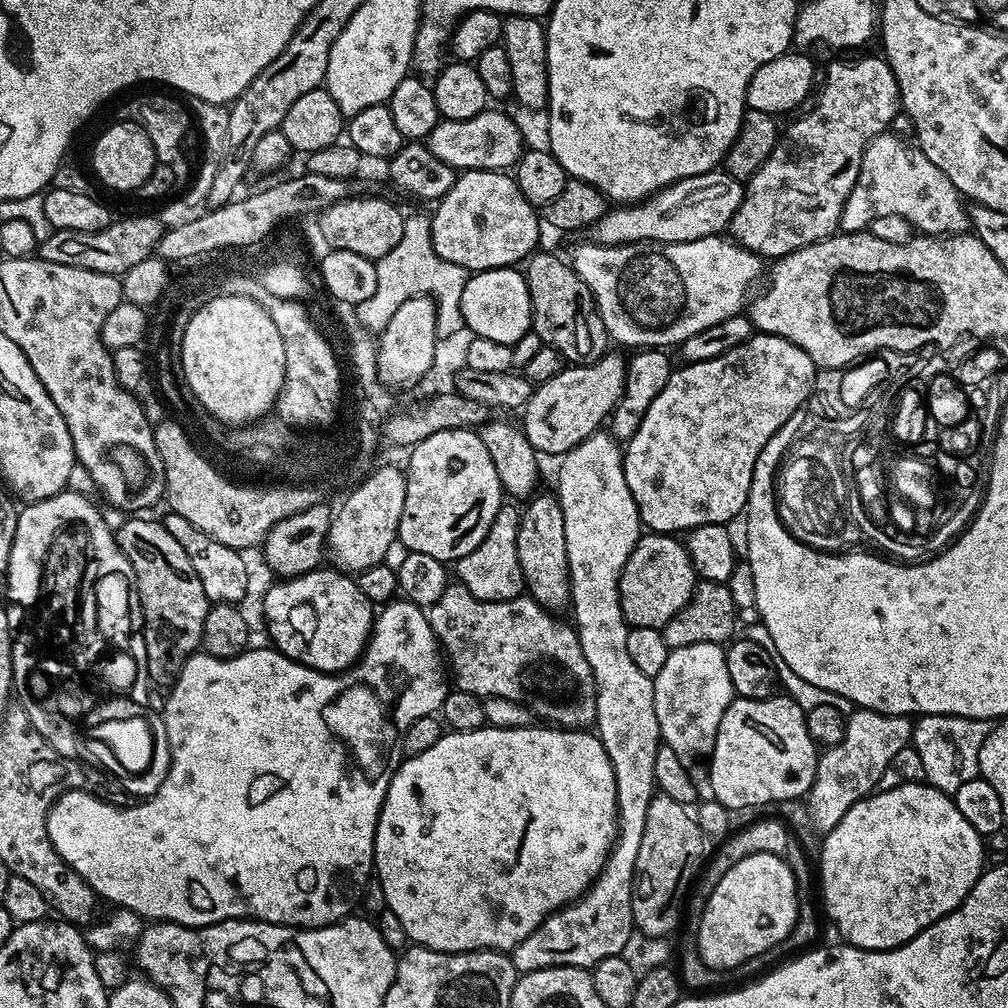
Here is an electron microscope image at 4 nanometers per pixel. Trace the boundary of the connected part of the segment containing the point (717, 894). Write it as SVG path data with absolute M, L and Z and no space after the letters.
M754 853L752 857L742 858L734 866L730 866L726 874L722 874L722 882L715 884L710 895L703 901L704 913L701 914L700 925L694 933L696 951L700 953L706 966L721 970L739 969L747 960L770 951L776 943L782 942L791 934L792 928L798 923L796 876L786 861L784 856Z

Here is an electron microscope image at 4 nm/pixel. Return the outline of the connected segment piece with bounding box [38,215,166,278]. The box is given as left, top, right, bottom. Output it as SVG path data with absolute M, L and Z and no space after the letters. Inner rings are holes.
M155 215L128 216L125 220L119 220L102 230L91 232L88 236L86 230L74 230L74 234L72 230L62 230L62 234L57 234L54 230L54 238L46 242L46 248L38 248L38 254L46 254L46 258L54 258L54 262L64 260L64 266L94 270L117 278L123 277L132 267L157 251L160 238L166 228Z

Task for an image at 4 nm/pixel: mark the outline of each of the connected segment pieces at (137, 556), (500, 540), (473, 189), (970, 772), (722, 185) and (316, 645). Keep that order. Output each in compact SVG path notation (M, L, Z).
M128 518L128 521L116 532L116 544L120 552L128 556L132 563L131 575L134 577L134 587L141 595L141 614L144 616L142 633L146 644L146 671L149 681L167 685L175 681L180 673L180 668L201 647L204 638L204 623L210 607L210 601L206 598L206 590L202 590L202 582L198 582L198 574L194 574L194 566L190 566L190 558L186 558L186 550L178 546L175 538L164 528L163 523L152 520L136 520L140 518Z
M512 502L501 503L498 514L494 514L494 522L490 522L490 530L486 530L486 538L470 550L461 560L455 561L455 579L474 598L479 600L512 600L525 591L526 585L522 566L518 562L518 526L521 509L515 508Z
M461 171L454 186L433 208L436 209L430 213L432 250L446 262L462 266L472 274L519 265L537 251L541 217L522 190L518 190L515 175L507 171Z
M922 716L915 721L912 729L911 747L918 750L922 758L924 780L933 788L954 794L958 786L980 776L978 754L982 742L992 733L993 725L986 720L962 718L961 716Z
M723 170L682 178L653 192L647 200L609 207L604 217L591 225L591 239L598 244L673 244L715 236L731 225L744 198L744 189L741 181Z
M327 567L276 582L280 584L264 596L264 616L276 651L308 668L335 674L352 667L364 652L374 627L374 605L351 575Z

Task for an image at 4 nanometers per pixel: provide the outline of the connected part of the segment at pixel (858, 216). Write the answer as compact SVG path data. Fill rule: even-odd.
M893 134L875 136L864 151L860 163L860 177L854 190L846 198L840 228L845 233L865 231L883 216L901 216L909 220L921 233L929 236L964 234L970 228L970 212L960 191L954 186L919 147L899 140ZM912 147L912 148L911 148ZM964 203L964 204L963 204Z

